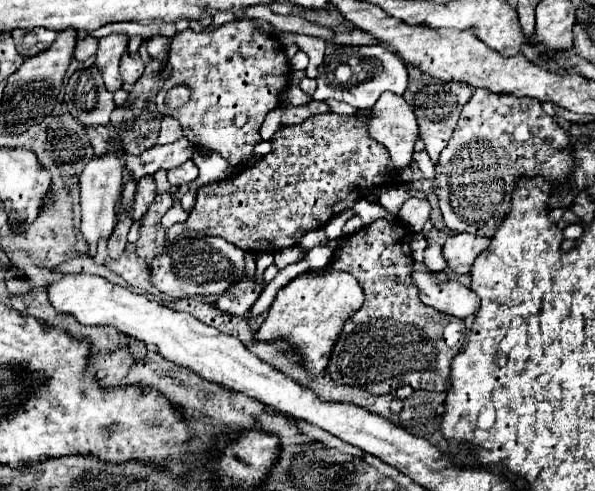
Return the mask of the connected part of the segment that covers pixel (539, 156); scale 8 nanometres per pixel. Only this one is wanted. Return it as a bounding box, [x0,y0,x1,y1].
[435,89,573,237]

